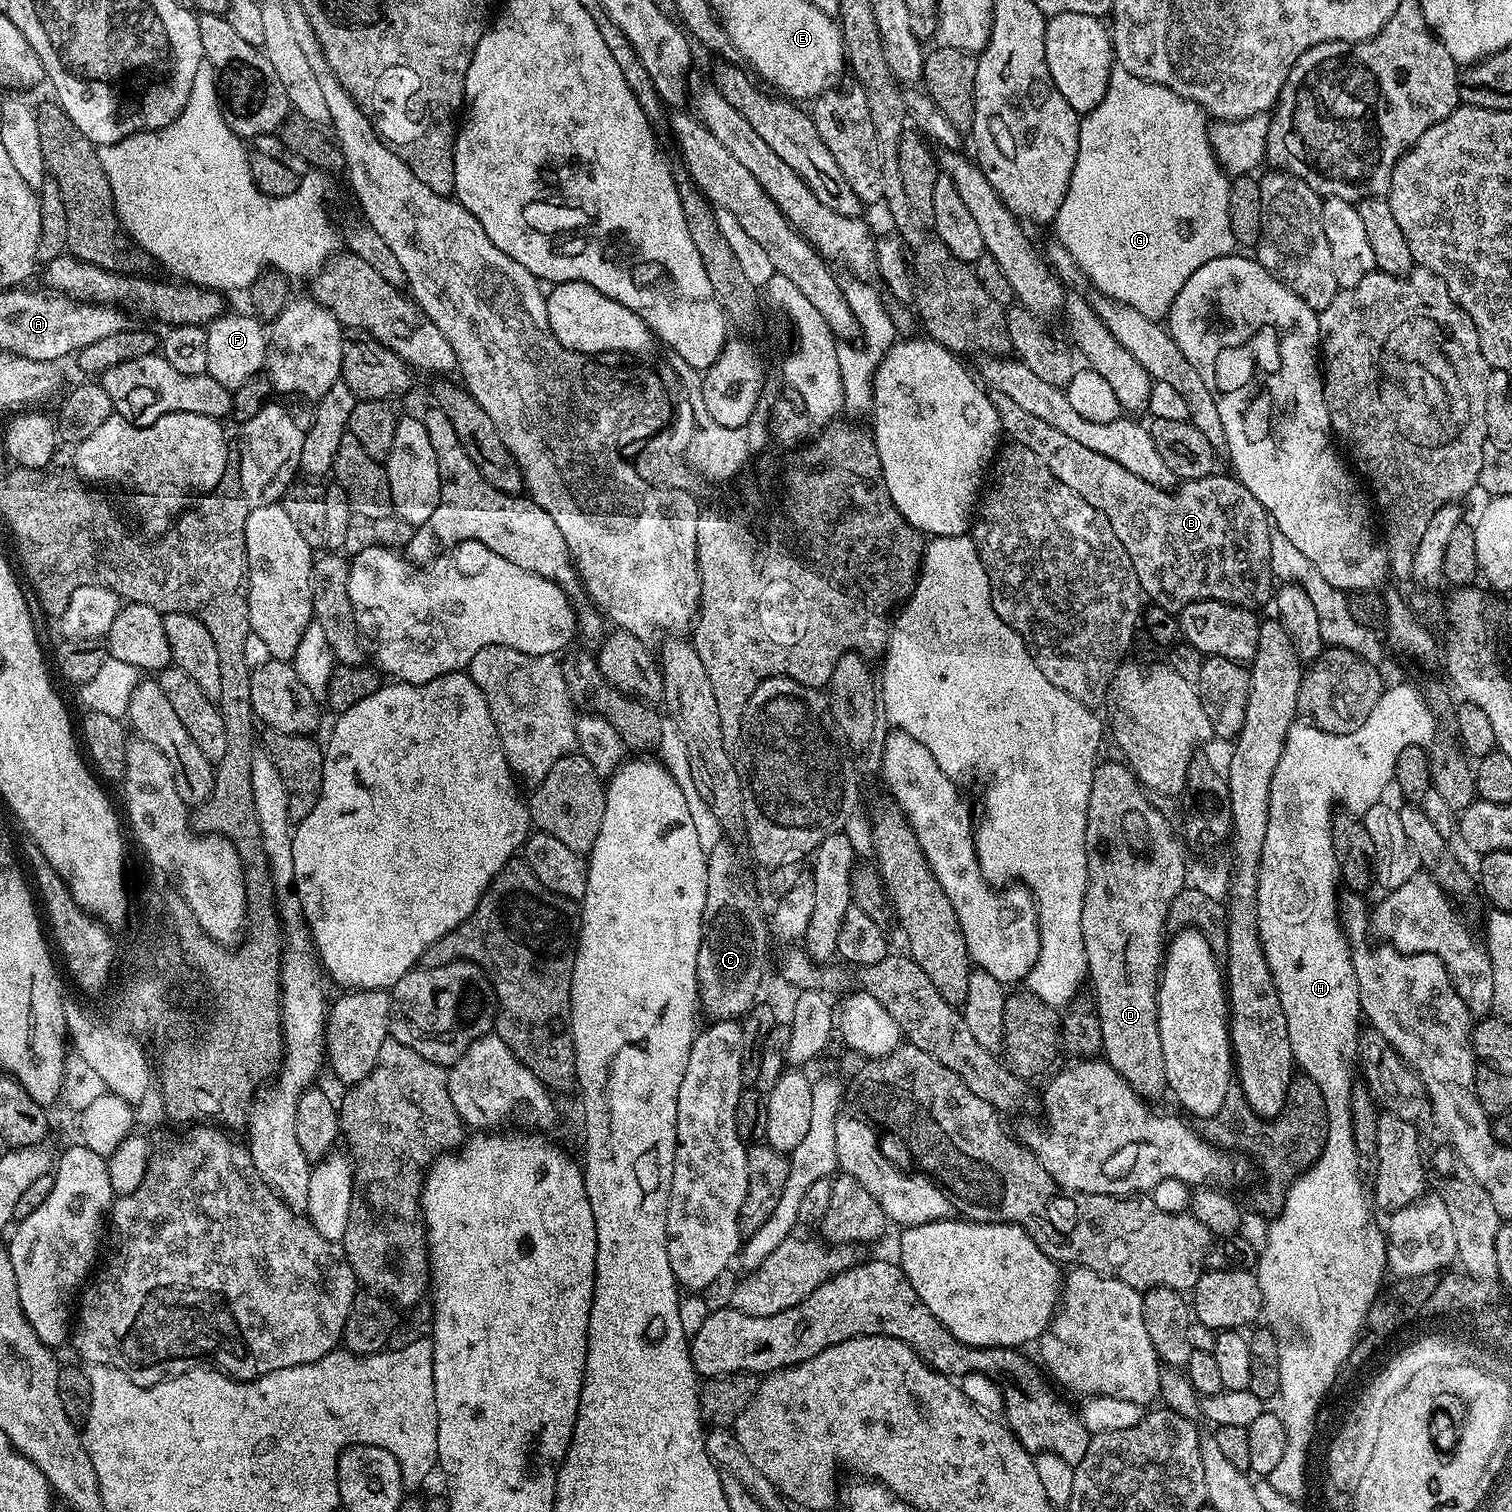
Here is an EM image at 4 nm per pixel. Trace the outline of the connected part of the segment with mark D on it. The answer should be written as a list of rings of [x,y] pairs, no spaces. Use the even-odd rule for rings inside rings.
[[[1119,759],[1108,760],[1097,763],[1092,779],[1092,789],[1090,790],[1090,802],[1088,803],[1088,817],[1086,818],[1086,850],[1088,851],[1088,885],[1086,894],[1082,902],[1082,938],[1084,939],[1084,953],[1088,963],[1087,979],[1092,980],[1092,992],[1096,995],[1096,1008],[1094,1015],[1096,1021],[1100,1023],[1100,1046],[1103,1059],[1108,1065],[1119,1074],[1139,1096],[1143,1096],[1145,1101],[1156,1102],[1160,1095],[1165,1095],[1168,1083],[1166,1082],[1166,1070],[1164,1069],[1164,1059],[1162,1058],[1162,1038],[1160,1037],[1160,1027],[1158,1026],[1158,1010],[1156,1009],[1156,994],[1158,991],[1158,981],[1162,975],[1162,961],[1166,951],[1166,935],[1164,928],[1168,924],[1168,911],[1172,905],[1172,900],[1178,898],[1178,894],[1186,887],[1185,880],[1188,874],[1189,861],[1184,861],[1185,845],[1181,837],[1172,833],[1172,824],[1148,801],[1149,793],[1142,787],[1135,773],[1128,764]]]

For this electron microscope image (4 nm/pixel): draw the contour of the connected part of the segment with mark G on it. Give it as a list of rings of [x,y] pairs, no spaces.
[[[1113,67],[1104,100],[1098,102],[1094,110],[1083,113],[1078,134],[1078,158],[1074,162],[1074,174],[1070,174],[1070,186],[1066,190],[1066,198],[1062,198],[1062,206],[1054,221],[1055,239],[1073,255],[1074,262],[1087,276],[1087,283],[1097,293],[1133,307],[1139,314],[1144,314],[1146,318],[1157,322],[1167,317],[1174,298],[1178,298],[1178,290],[1186,286],[1186,278],[1190,278],[1190,274],[1194,274],[1198,266],[1206,266],[1206,262],[1214,262],[1214,258],[1233,255],[1237,247],[1230,226],[1230,177],[1227,172],[1221,170],[1220,163],[1216,161],[1216,155],[1212,152],[1208,141],[1209,123],[1210,117],[1203,108],[1174,94],[1174,90],[1138,78],[1125,68]]]

